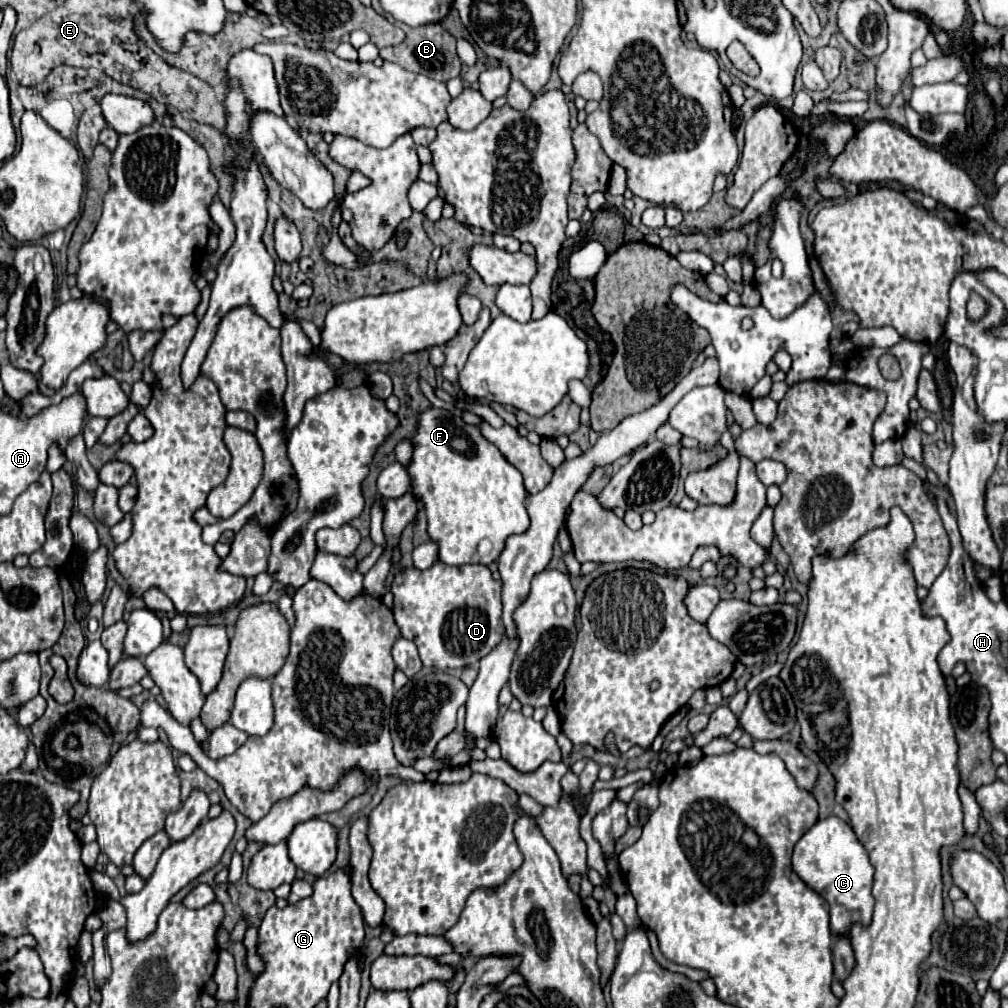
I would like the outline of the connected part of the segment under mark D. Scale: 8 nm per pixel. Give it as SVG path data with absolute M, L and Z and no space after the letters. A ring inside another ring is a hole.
M434 563L430 569L420 571L416 567L402 567L394 577L390 591L394 593L394 619L404 639L416 643L420 659L428 667L438 669L462 669L476 665L488 655L504 637L502 623L502 581L494 579L486 565L446 565Z

